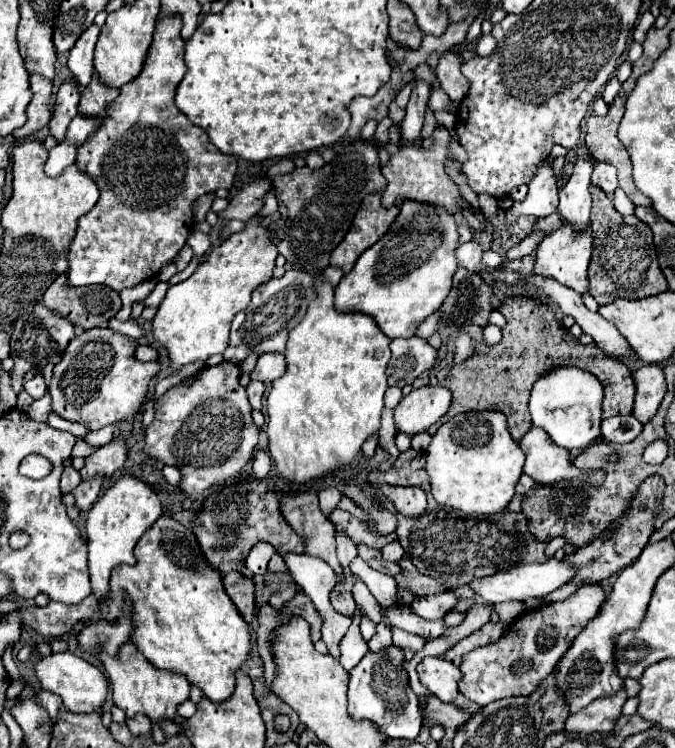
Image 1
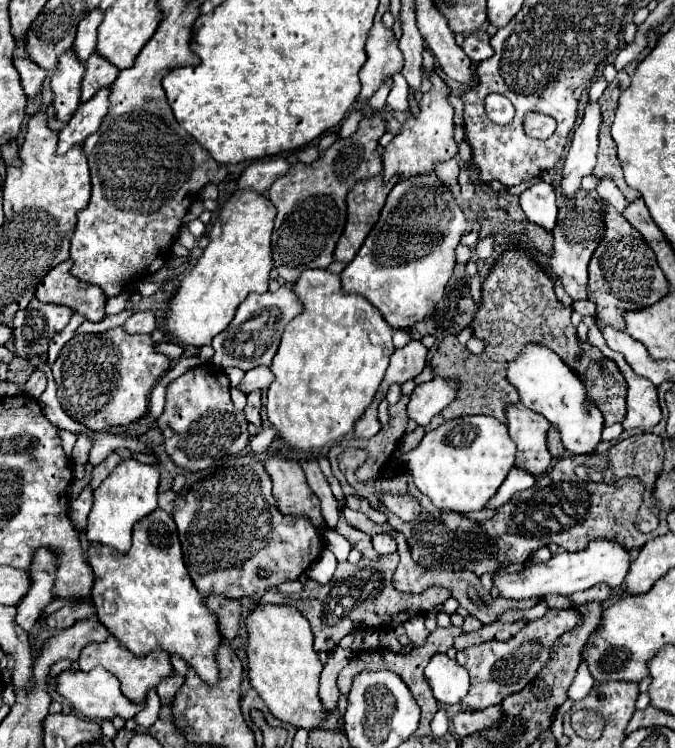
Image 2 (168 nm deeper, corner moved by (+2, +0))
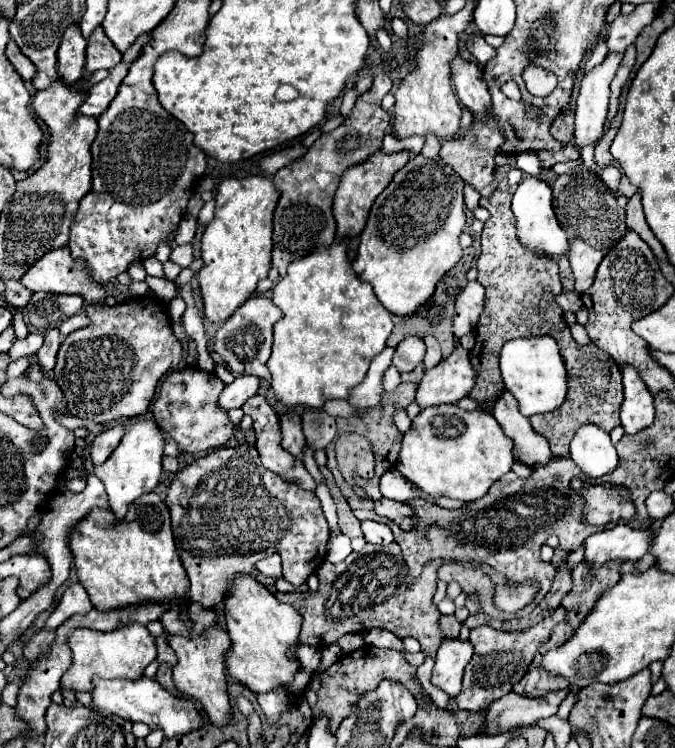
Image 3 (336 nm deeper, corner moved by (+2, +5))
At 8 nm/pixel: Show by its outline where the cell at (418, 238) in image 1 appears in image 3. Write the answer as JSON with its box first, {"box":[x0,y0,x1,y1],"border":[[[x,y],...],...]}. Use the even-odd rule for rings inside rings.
{"box":[352,154,466,316],"border":[[[418,154],[394,174],[392,182],[376,198],[368,224],[360,234],[358,256],[352,262],[352,268],[364,282],[372,284],[378,300],[392,314],[410,316],[416,312],[416,308],[428,300],[428,294],[434,292],[436,282],[462,258],[462,246],[458,244],[466,224],[462,188],[464,180],[460,180],[460,176],[442,158],[426,158]]]}

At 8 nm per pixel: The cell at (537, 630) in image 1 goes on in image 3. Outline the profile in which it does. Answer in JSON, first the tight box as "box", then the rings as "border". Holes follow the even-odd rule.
{"box":[456,608,564,712],"border":[[[558,608],[548,618],[538,622],[536,626],[522,630],[522,632],[502,632],[492,626],[478,626],[470,630],[470,642],[474,644],[474,656],[466,666],[462,692],[456,696],[456,704],[460,710],[468,712],[482,712],[486,710],[494,700],[502,698],[512,690],[516,682],[526,674],[534,654],[538,648],[548,640],[552,628],[564,620],[564,608]]]}

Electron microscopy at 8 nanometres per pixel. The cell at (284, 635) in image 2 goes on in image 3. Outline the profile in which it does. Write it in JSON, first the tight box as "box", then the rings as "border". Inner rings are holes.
{"box":[224,574,300,692],"border":[[[242,574],[230,582],[224,598],[224,620],[232,642],[232,648],[226,652],[226,668],[236,680],[254,692],[268,692],[294,680],[300,664],[286,656],[286,648],[298,642],[300,614],[290,604],[280,604],[250,574]]]}

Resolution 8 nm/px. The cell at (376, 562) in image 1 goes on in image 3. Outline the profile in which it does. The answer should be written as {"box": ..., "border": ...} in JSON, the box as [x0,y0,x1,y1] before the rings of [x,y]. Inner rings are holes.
{"box":[320,466,362,538],"border":[[[322,466],[322,468],[320,468],[320,472],[322,472],[322,476],[324,476],[324,480],[326,480],[328,488],[330,488],[332,498],[334,498],[334,500],[336,500],[336,504],[338,504],[338,526],[340,526],[342,534],[346,534],[346,536],[350,536],[350,538],[358,538],[358,536],[362,536],[360,522],[356,520],[356,516],[352,514],[352,508],[348,506],[346,498],[342,496],[340,488],[336,486],[332,472],[328,470],[328,466]]]}

